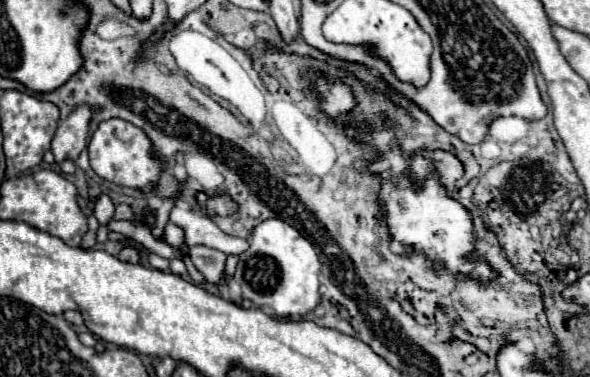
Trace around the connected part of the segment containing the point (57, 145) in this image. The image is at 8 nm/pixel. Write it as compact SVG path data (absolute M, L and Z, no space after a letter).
M77 106L65 120L59 122L55 138L51 142L51 152L55 162L61 164L63 160L77 160L81 150L87 146L87 132L89 122L95 114L91 106Z

